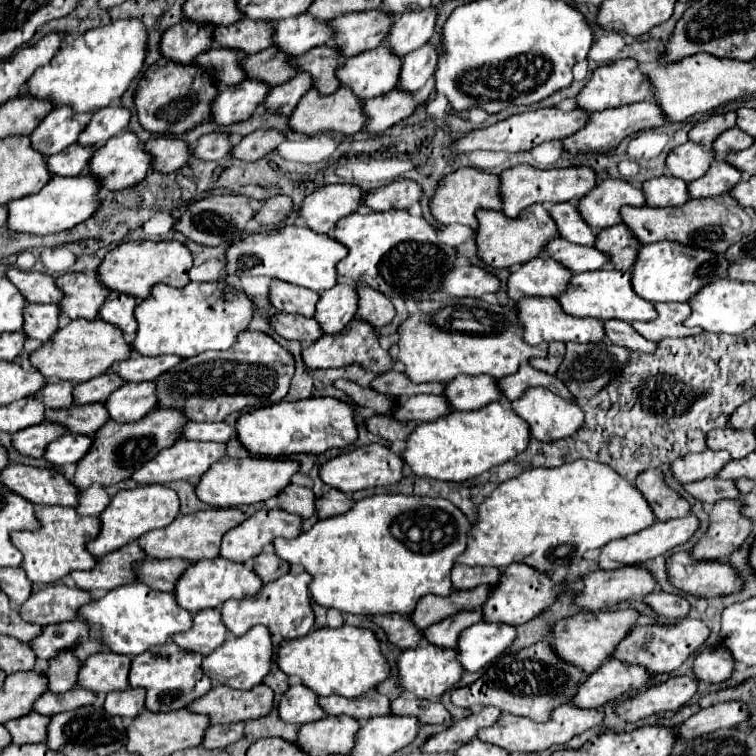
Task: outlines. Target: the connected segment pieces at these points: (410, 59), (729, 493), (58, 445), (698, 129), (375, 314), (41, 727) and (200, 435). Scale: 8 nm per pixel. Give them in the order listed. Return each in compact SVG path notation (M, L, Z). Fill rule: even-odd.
M427 43L411 53L407 53L405 63L403 63L403 71L401 71L401 79L397 89L403 91L411 91L415 93L417 89L421 89L435 73L435 65L437 65L437 45L435 43Z
M709 477L701 479L695 483L687 483L685 491L693 495L701 503L717 503L721 499L737 499L739 491L731 479L719 479L719 477Z
M65 433L59 439L55 439L51 445L47 445L43 457L53 467L73 465L81 457L85 457L85 453L89 451L89 447L91 447L91 437L77 435L77 433Z
M729 111L725 115L711 115L707 121L699 121L691 131L689 131L689 139L695 141L697 145L703 145L703 147L709 147L723 131L735 127L735 121L737 121L737 115L735 111Z
M355 285L355 289L359 293L359 307L355 313L357 319L371 323L373 329L379 329L391 323L395 309L393 309L393 303L383 293L375 289L367 289L367 285Z
M29 713L27 717L19 717L15 721L7 721L5 729L11 733L13 743L43 743L47 737L49 717L39 713Z
M193 423L181 429L181 435L185 439L195 439L195 441L217 441L217 443L227 443L229 439L235 437L235 427L227 423Z

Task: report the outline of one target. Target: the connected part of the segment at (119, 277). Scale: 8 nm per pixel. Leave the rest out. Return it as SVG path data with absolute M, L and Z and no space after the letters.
M131 241L121 243L111 249L101 265L97 267L99 281L117 293L127 293L137 299L145 299L151 293L151 287L157 283L165 283L171 287L185 287L189 283L189 269L193 267L193 257L185 245L179 241Z

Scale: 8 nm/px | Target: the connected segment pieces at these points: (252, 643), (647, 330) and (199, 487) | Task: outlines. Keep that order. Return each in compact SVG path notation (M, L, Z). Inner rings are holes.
M263 625L251 627L245 635L241 637L229 637L215 653L209 653L201 669L207 677L215 677L217 683L229 685L233 689L251 689L263 681L263 677L271 669L271 655L273 655L273 641L269 635L269 629Z
M657 303L655 311L657 317L653 321L631 323L631 327L651 341L661 341L665 337L689 337L701 333L697 327L687 329L683 325L683 321L691 315L689 303Z
M245 457L245 459L221 459L195 485L195 495L199 501L211 507L241 507L259 501L267 501L275 497L275 493L283 491L289 485L291 477L299 471L295 461L285 459L265 459L265 457Z

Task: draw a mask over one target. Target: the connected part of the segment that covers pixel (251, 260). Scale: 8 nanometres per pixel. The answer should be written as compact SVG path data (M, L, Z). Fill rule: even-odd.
M285 225L269 231L259 231L247 235L245 239L229 245L225 249L225 275L243 277L243 275L267 275L271 279L287 281L291 285L307 287L317 293L331 289L337 283L335 265L347 255L347 249L331 239L329 235L319 235L309 227Z

